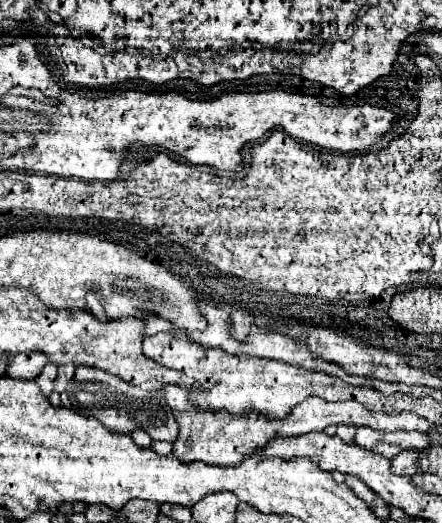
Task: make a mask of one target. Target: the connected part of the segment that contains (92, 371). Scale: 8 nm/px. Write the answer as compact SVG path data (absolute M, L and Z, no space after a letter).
M75 367L75 375L67 389L61 393L61 403L71 407L73 411L81 411L81 415L93 415L103 425L117 433L131 435L137 429L143 429L151 435L153 441L169 441L177 439L177 421L165 399L159 397L159 391L143 391L131 383L125 383L117 375L109 375L107 371L97 371L95 367Z

